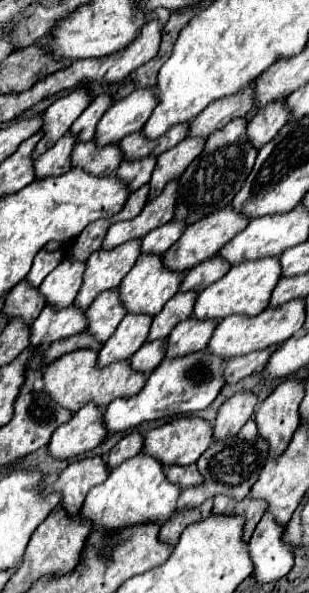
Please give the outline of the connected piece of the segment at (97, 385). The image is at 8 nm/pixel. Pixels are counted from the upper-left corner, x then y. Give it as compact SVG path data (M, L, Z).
M78 349L62 355L62 359L56 359L54 363L48 363L44 369L44 391L62 407L70 411L78 411L86 403L94 401L100 407L106 407L118 397L130 397L136 395L144 387L146 375L140 371L134 371L130 367L130 361L124 359L124 363L110 363L106 367L98 367L98 353L90 349Z

